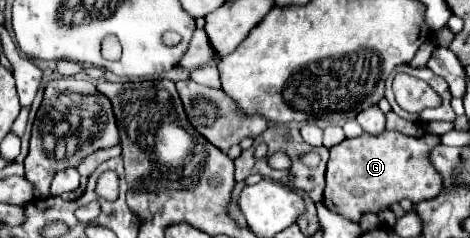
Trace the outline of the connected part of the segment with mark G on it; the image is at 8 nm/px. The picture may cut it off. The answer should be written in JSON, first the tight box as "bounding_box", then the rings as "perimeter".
{"bounding_box":[325,130,441,222],"perimeter":[[[385,130],[383,134],[371,136],[363,134],[353,140],[343,140],[341,144],[333,146],[333,156],[327,162],[327,186],[325,186],[325,206],[331,212],[337,212],[353,222],[359,222],[363,214],[367,212],[379,212],[403,198],[409,198],[413,204],[419,204],[421,200],[429,200],[437,194],[441,194],[441,174],[433,168],[429,160],[429,152],[439,144],[439,136],[425,134],[421,138],[411,138],[399,132]]]}

